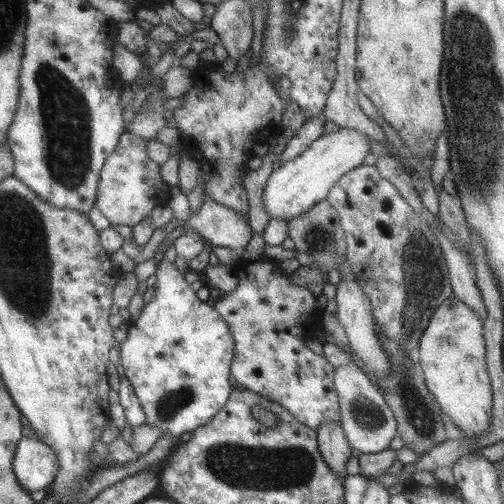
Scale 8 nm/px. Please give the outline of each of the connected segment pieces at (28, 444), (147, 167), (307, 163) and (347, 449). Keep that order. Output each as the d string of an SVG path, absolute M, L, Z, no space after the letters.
M36 436L23 437L18 442L13 470L21 488L28 492L48 490L58 474L58 457Z
M126 130L101 170L95 207L112 226L124 224L133 227L150 215L154 207L166 204L171 187L162 180L160 165L148 156L147 141Z
M340 128L318 137L300 156L274 169L264 187L265 211L272 219L292 220L308 212L317 202L327 198L331 188L349 170L364 164L372 140L359 130Z
M329 420L320 426L317 430L317 442L322 459L328 467L336 475L346 478L346 465L352 458L352 450L340 422Z

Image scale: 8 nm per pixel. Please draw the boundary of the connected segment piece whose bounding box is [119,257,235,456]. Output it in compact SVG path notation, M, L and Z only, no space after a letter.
M166 257L159 261L155 272L157 293L136 320L127 319L128 334L126 340L120 343L119 363L122 364L125 377L130 381L146 414L146 425L160 428L160 438L166 434L172 438L170 456L174 447L181 443L182 434L190 433L207 423L224 408L234 388L230 384L230 373L235 355L235 340L229 324L214 307L198 298L196 291L190 287L177 266Z

